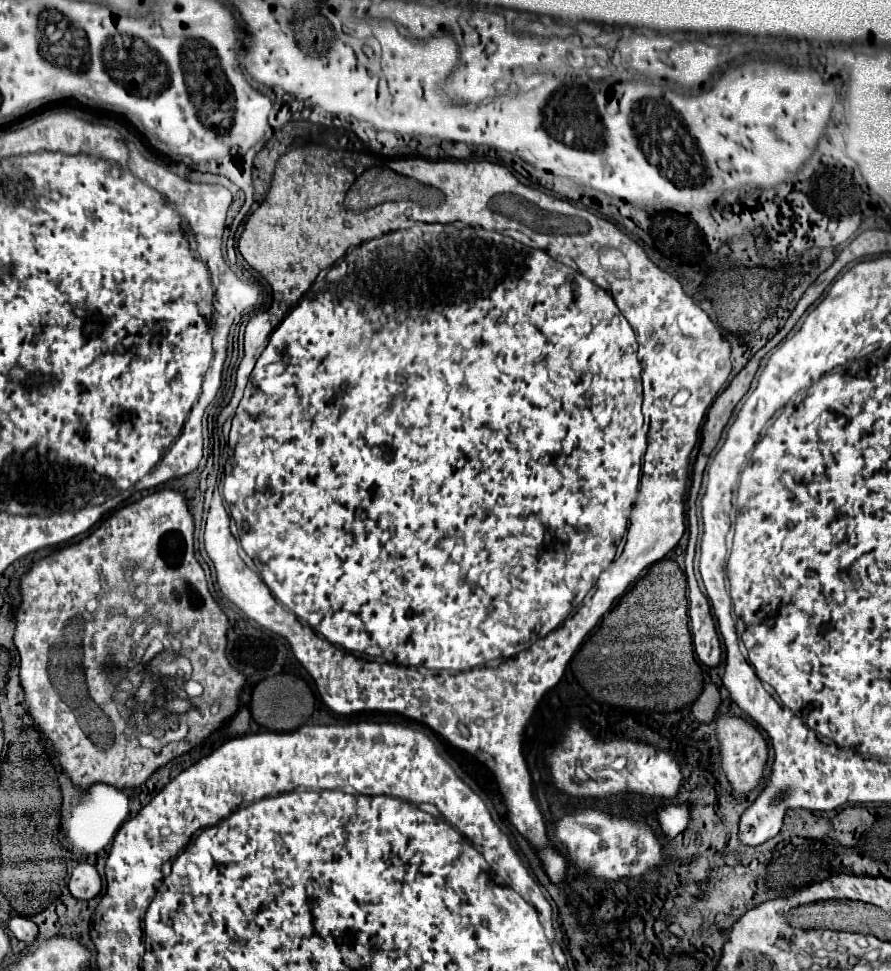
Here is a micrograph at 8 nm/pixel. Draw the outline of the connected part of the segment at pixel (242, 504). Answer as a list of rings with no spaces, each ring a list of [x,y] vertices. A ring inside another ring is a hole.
[[[308,145],[308,147],[298,147],[278,159],[274,179],[272,179],[272,185],[270,185],[270,191],[264,203],[248,217],[244,225],[242,237],[238,241],[238,249],[242,257],[246,259],[246,263],[270,283],[274,299],[272,299],[272,307],[266,313],[254,315],[246,325],[244,359],[236,373],[236,389],[234,389],[230,403],[220,411],[216,419],[220,447],[224,450],[227,447],[227,441],[221,428],[226,419],[234,417],[232,429],[230,429],[230,441],[228,441],[228,461],[223,467],[225,470],[223,470],[222,493],[220,495],[218,491],[214,491],[214,497],[210,503],[210,513],[208,513],[206,529],[204,529],[204,549],[210,561],[214,563],[222,595],[230,599],[236,607],[240,607],[258,625],[262,625],[268,631],[278,633],[290,643],[294,657],[310,673],[322,701],[334,713],[338,715],[352,715],[352,713],[362,713],[362,711],[400,713],[404,717],[410,717],[413,721],[424,723],[448,743],[474,755],[480,763],[484,763],[496,777],[498,789],[508,809],[510,823],[534,847],[534,851],[538,853],[544,865],[548,879],[554,885],[564,885],[566,869],[568,869],[566,859],[548,841],[544,819],[536,807],[536,801],[532,799],[530,773],[522,757],[524,729],[530,717],[534,715],[534,709],[544,697],[544,693],[562,679],[568,661],[572,659],[572,655],[582,645],[588,633],[601,621],[602,615],[610,611],[612,603],[628,591],[628,587],[642,575],[644,569],[660,561],[682,539],[686,531],[684,491],[686,491],[686,481],[688,481],[688,461],[698,441],[698,431],[704,423],[706,411],[716,399],[718,391],[722,389],[722,385],[726,383],[732,371],[730,343],[728,339],[724,339],[722,331],[714,325],[714,321],[694,303],[694,299],[690,299],[684,293],[682,285],[672,275],[656,267],[648,259],[646,251],[636,241],[632,241],[628,235],[620,231],[616,225],[592,215],[586,209],[578,209],[570,205],[568,201],[562,201],[558,197],[552,197],[538,189],[522,185],[506,167],[490,163],[490,161],[470,161],[470,163],[426,161],[420,157],[388,159],[388,167],[392,167],[396,173],[402,173],[406,177],[414,177],[424,185],[432,185],[440,189],[446,195],[444,203],[434,209],[426,209],[426,207],[414,207],[412,201],[396,201],[396,203],[392,201],[392,203],[376,205],[362,213],[352,213],[344,205],[344,197],[350,185],[354,183],[356,175],[364,171],[364,153],[334,151],[322,145]],[[404,219],[424,221],[424,223],[410,227],[410,229],[402,229]],[[506,229],[524,233],[540,249],[522,245],[510,237],[496,233],[496,231],[506,231]],[[604,249],[618,249],[626,257],[628,269],[622,275],[616,275],[614,271],[608,271],[602,267],[600,251]],[[556,257],[568,257],[570,265],[576,271],[558,263]],[[628,517],[630,517],[630,529],[628,529],[624,551],[616,561],[612,561],[616,547],[626,533]],[[342,647],[348,651],[366,653],[370,657],[382,657],[388,663],[364,661],[344,651]],[[498,657],[504,657],[506,661],[496,663],[496,665],[480,665],[480,663],[488,663]],[[432,669],[448,669],[448,671],[464,671],[464,673],[452,675],[448,671],[432,671]],[[458,723],[464,723],[468,727],[470,737],[462,737]]]

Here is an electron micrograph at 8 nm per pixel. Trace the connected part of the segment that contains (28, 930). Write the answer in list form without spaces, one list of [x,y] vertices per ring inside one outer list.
[[[20,915],[10,917],[8,927],[26,945],[32,945],[36,941],[36,937],[38,937],[38,925],[32,919],[28,919],[28,917],[20,917]]]

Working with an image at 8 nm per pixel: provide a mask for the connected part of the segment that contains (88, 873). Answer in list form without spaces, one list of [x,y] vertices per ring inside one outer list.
[[[78,865],[74,871],[72,871],[72,877],[70,877],[70,893],[76,897],[76,899],[94,899],[100,889],[102,889],[102,881],[100,881],[100,875],[98,871],[92,867],[92,865]]]

